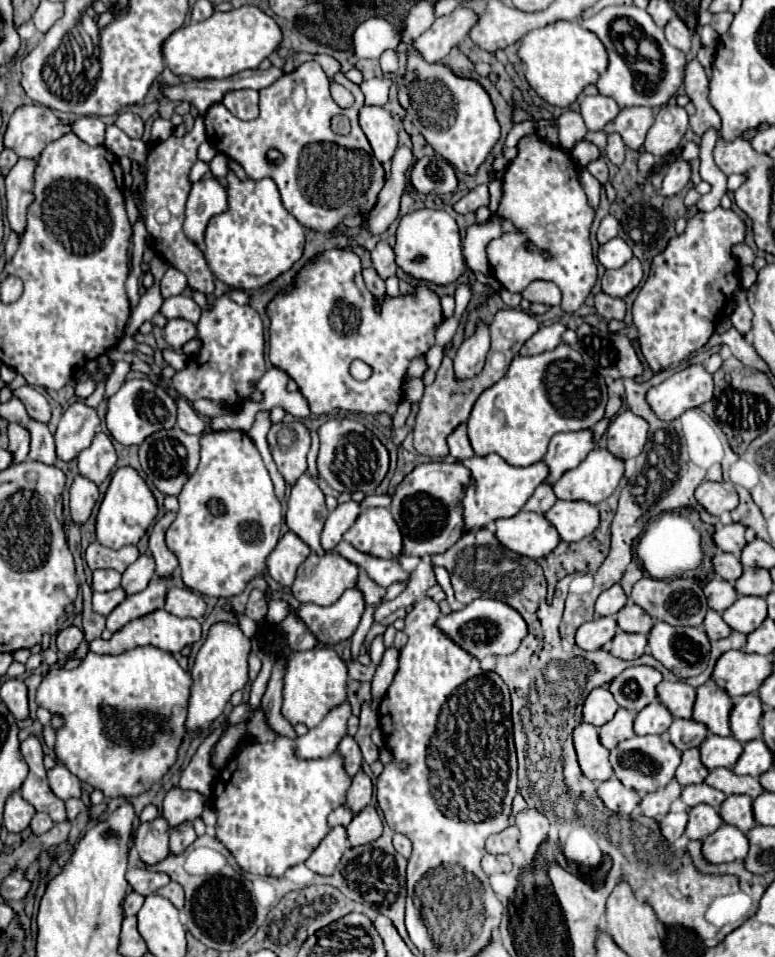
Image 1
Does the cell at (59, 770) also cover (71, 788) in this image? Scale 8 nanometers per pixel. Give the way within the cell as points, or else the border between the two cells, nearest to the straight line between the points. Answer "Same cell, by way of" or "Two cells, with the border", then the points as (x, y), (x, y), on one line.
Same cell, by way of (65, 779)

